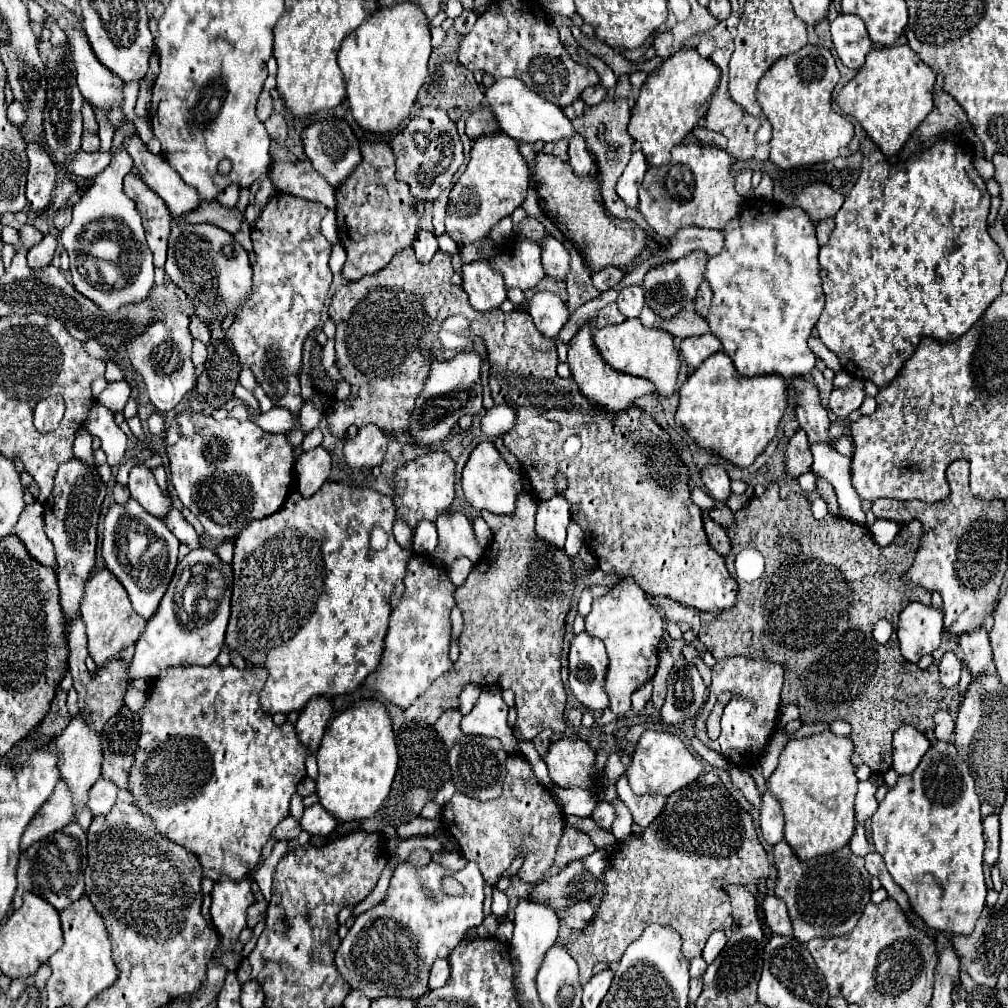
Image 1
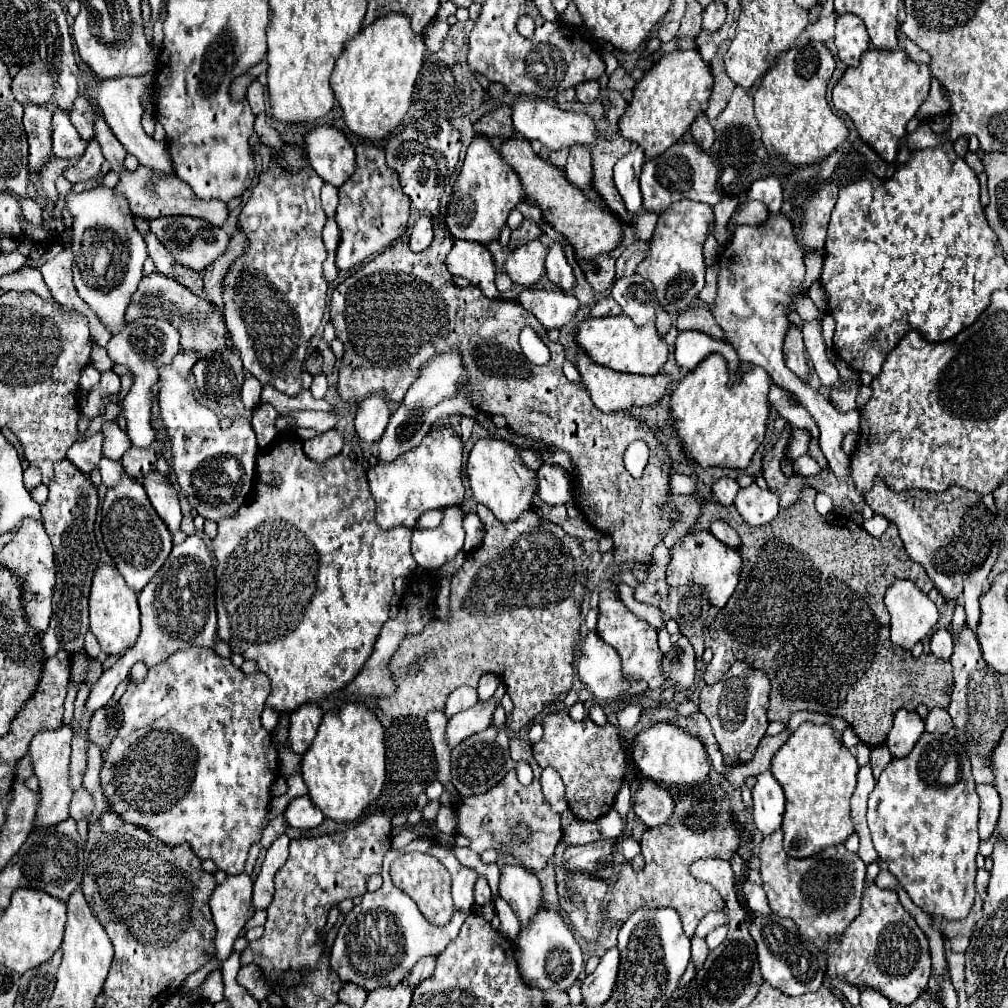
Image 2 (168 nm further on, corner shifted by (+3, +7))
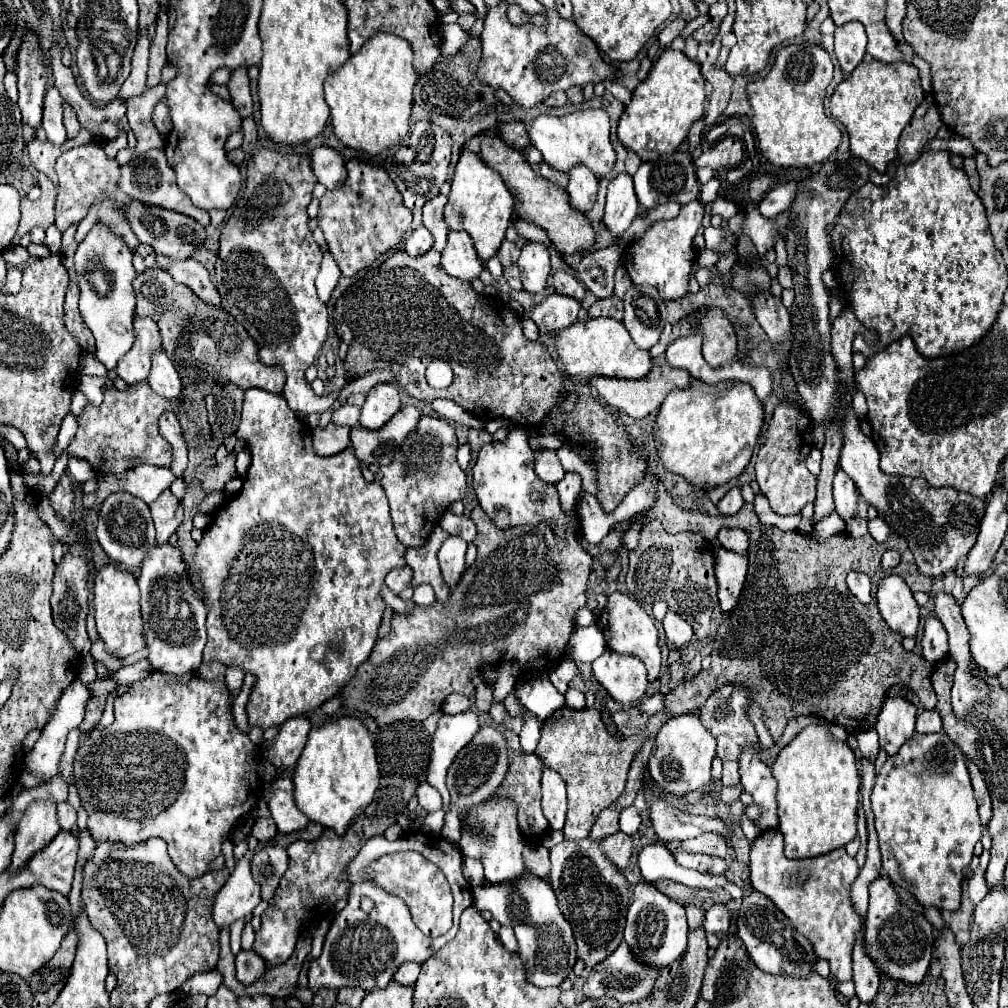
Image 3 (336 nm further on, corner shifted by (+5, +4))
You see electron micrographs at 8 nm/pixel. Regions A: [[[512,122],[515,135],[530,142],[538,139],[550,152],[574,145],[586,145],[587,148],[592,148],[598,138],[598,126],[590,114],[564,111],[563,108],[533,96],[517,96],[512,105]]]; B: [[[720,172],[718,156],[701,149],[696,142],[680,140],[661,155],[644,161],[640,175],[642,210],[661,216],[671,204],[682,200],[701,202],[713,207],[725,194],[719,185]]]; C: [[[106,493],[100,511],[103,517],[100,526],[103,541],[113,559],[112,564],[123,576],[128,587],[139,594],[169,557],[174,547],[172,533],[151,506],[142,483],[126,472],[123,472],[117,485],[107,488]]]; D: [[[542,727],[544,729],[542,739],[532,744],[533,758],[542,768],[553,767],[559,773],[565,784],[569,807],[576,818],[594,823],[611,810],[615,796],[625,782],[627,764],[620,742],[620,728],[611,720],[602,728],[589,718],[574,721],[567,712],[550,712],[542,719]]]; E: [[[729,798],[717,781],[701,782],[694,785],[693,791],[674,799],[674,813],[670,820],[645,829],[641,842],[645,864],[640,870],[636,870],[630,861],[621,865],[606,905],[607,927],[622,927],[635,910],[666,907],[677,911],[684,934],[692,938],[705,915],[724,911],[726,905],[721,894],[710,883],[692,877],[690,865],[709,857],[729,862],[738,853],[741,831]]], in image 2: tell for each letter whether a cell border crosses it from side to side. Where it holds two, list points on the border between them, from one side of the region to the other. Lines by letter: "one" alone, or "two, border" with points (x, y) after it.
A: one
B: one
C: one
D: one
E: one

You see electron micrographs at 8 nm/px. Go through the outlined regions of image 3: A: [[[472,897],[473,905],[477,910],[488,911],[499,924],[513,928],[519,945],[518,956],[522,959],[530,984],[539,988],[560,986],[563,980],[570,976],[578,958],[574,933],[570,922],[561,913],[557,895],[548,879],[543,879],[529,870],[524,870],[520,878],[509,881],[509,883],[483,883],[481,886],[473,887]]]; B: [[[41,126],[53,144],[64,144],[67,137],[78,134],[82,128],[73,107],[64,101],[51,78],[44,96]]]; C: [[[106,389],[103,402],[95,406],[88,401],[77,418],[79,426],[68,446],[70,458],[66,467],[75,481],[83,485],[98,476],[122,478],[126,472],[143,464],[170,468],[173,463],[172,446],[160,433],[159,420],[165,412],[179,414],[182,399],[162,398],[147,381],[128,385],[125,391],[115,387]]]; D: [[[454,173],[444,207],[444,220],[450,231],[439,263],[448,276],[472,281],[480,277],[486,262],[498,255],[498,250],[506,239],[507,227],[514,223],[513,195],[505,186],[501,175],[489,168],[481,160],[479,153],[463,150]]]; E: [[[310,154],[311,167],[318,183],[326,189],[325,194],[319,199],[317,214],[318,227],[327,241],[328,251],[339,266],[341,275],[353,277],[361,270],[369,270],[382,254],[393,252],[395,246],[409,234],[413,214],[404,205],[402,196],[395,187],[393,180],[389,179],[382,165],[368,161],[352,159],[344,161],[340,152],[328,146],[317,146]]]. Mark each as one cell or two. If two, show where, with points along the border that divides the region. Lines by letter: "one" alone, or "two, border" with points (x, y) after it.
A: one
B: two, border (64, 101), (62, 104), (62, 123), (67, 136)
C: two, border (70, 456), (75, 455), (84, 459), (97, 476)
D: two, border (450, 230), (464, 230), (472, 239), (476, 255), (484, 264)
E: two, border (346, 161), (344, 181), (333, 189), (326, 190)

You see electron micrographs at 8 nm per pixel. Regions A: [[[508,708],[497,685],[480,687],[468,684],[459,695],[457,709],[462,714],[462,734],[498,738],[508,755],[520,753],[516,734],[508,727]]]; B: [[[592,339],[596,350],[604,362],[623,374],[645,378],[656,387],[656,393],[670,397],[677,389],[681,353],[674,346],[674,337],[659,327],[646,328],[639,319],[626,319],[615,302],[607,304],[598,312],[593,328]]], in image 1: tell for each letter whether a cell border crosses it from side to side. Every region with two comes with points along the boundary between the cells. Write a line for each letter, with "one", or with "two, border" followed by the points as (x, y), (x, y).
A: two, border (482, 687), (471, 710), (462, 715)
B: two, border (627, 319), (619, 323), (593, 328)

